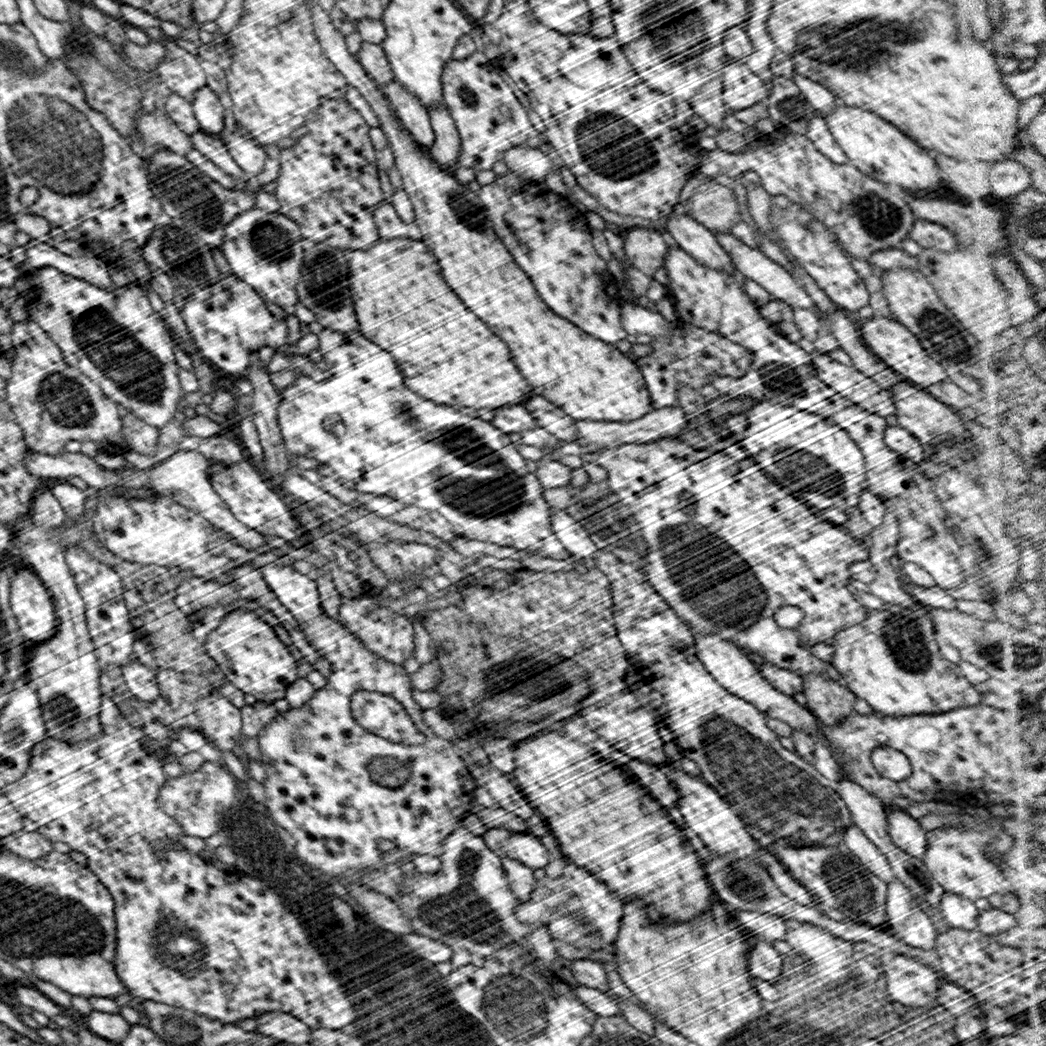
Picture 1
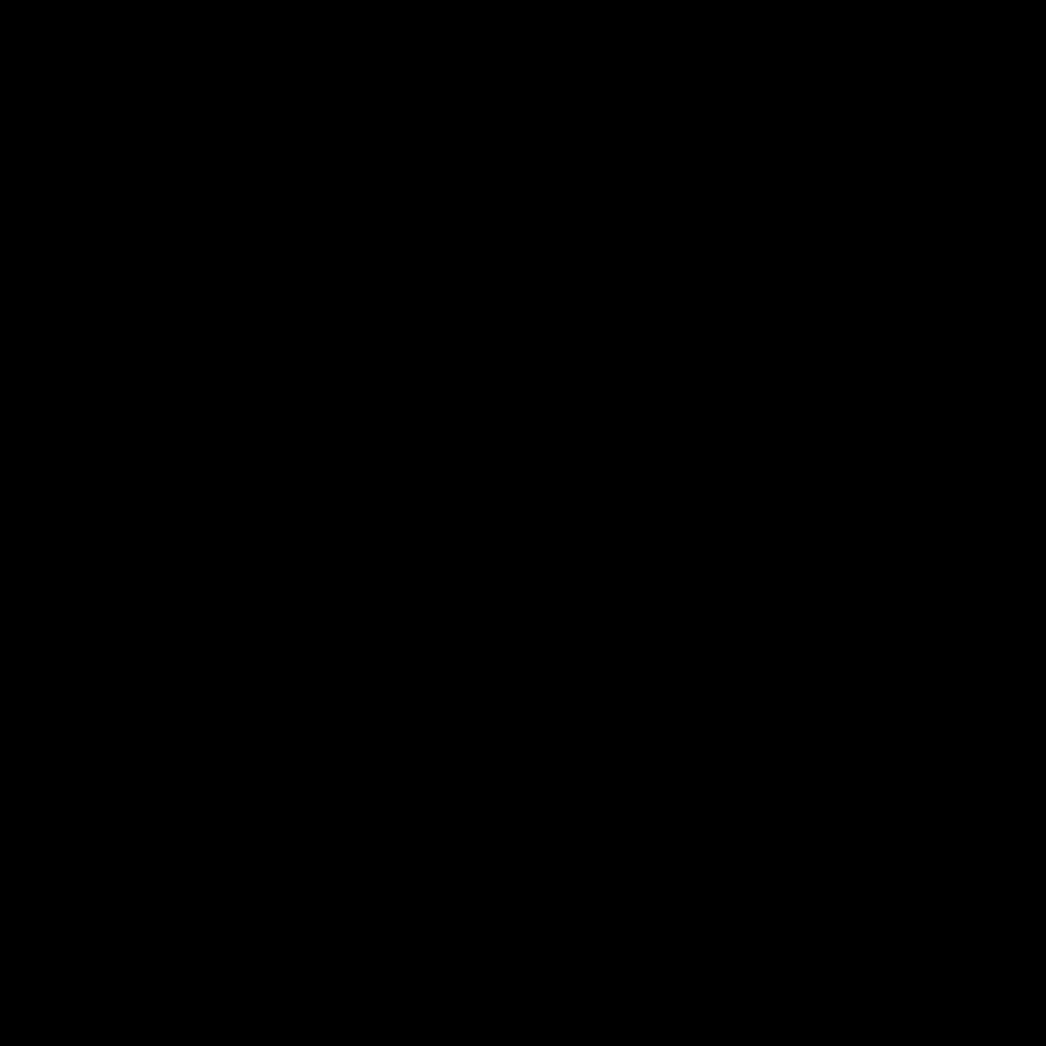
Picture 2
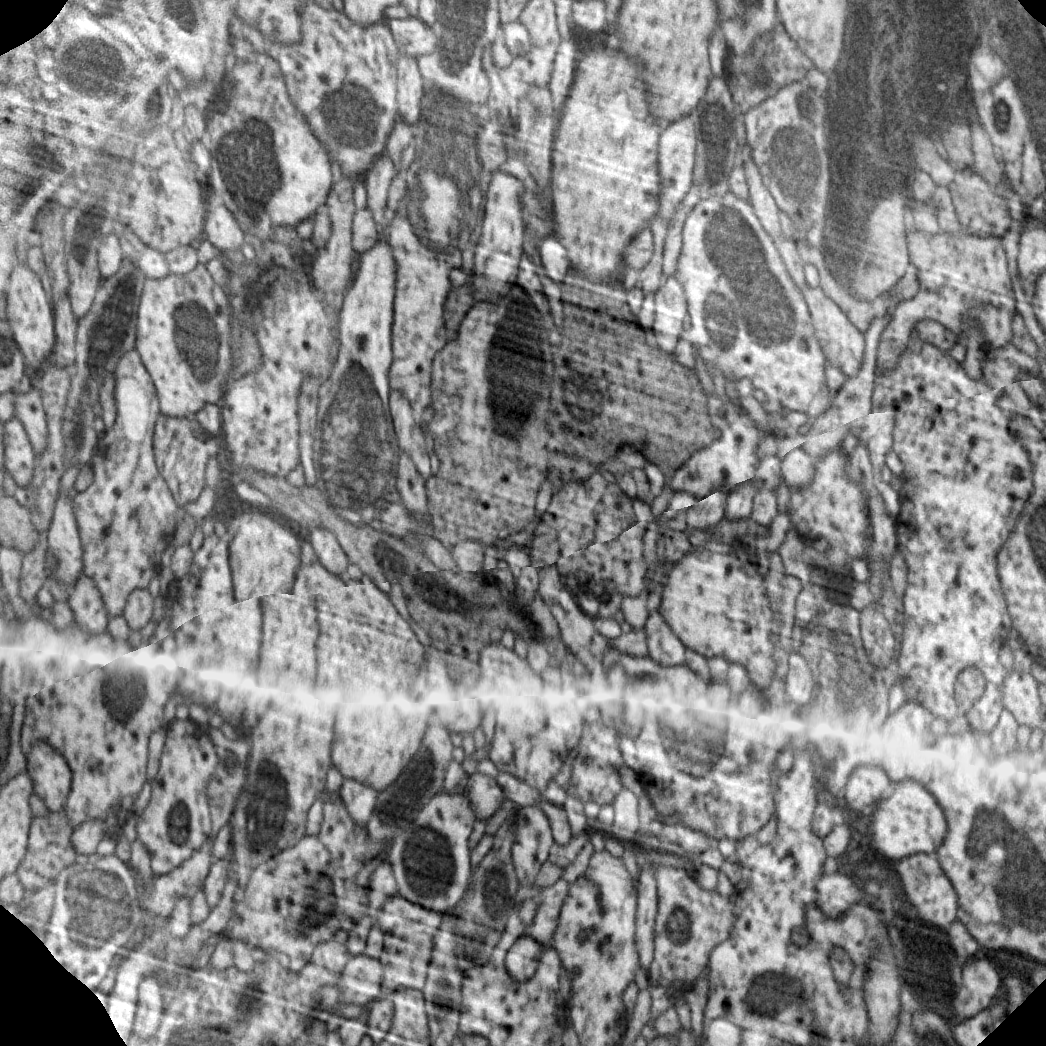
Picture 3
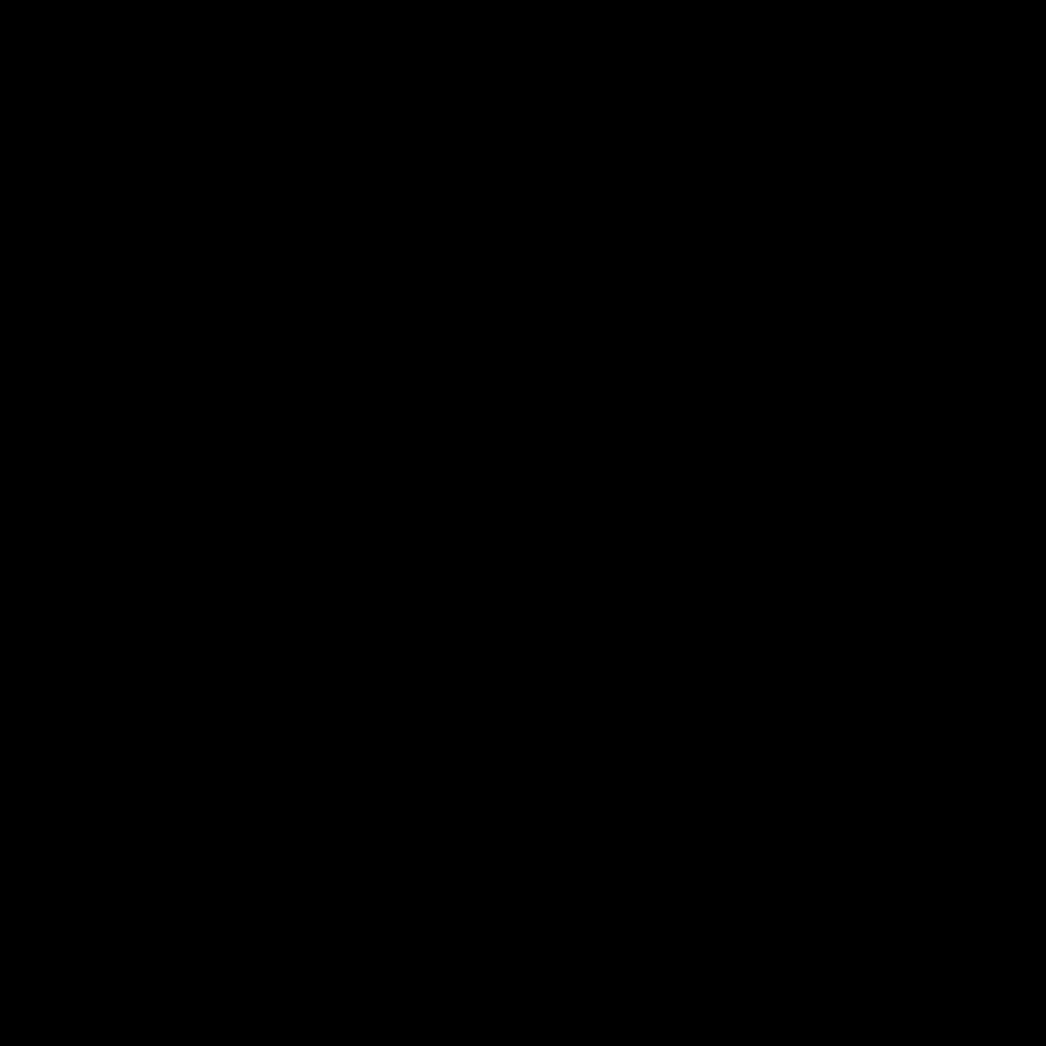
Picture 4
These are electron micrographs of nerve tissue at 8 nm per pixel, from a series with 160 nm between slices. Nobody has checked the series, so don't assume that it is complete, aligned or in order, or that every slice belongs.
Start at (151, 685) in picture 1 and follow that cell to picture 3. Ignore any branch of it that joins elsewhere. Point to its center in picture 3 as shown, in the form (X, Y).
(798, 682)

